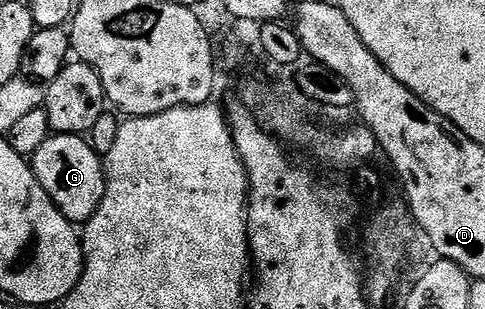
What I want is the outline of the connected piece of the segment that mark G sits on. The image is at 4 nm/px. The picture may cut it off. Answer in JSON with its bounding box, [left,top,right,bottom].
[29,134,107,226]

